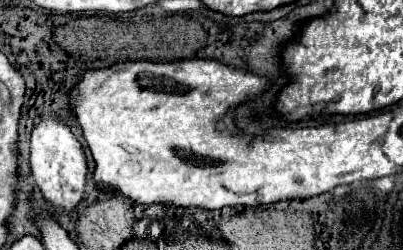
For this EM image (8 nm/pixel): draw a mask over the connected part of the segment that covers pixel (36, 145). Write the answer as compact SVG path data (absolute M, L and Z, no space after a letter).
M41 121L31 133L31 171L37 189L47 199L47 205L71 211L83 197L87 163L81 143L75 139L71 129L63 121Z

